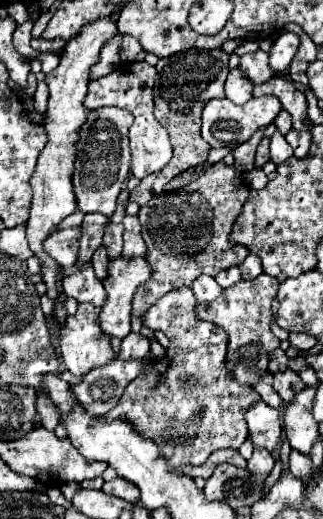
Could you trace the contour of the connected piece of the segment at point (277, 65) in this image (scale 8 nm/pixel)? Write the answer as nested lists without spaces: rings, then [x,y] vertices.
[[[282,32],[282,34],[274,40],[274,44],[272,44],[270,52],[268,52],[268,56],[270,56],[270,58],[268,58],[270,70],[272,70],[274,74],[284,74],[284,72],[288,70],[292,58],[294,58],[298,46],[300,46],[300,38],[298,38],[296,34]]]

